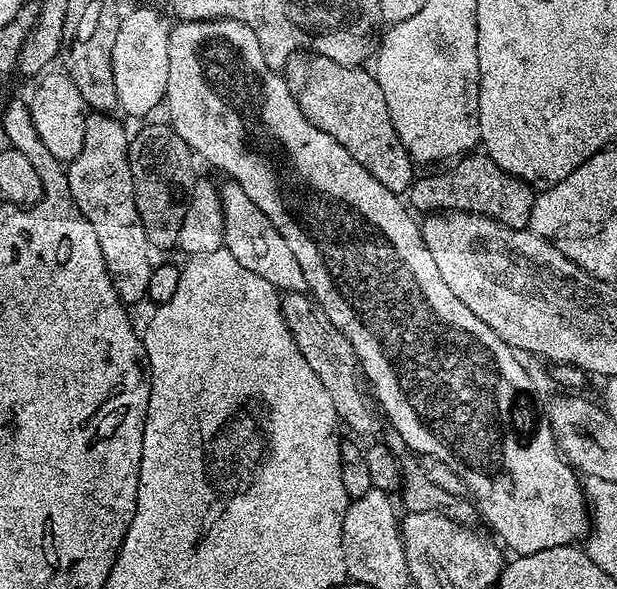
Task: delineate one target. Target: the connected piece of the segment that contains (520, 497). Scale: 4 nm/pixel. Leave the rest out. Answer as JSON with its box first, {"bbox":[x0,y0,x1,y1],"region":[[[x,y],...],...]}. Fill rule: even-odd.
{"bbox":[166,20,589,556],"region":[[[184,20],[176,23],[169,34],[166,108],[171,115],[171,127],[177,134],[181,134],[183,141],[191,147],[192,153],[198,159],[200,156],[201,159],[208,160],[213,167],[220,168],[227,178],[239,184],[241,190],[245,190],[245,194],[249,194],[249,198],[253,198],[253,202],[257,202],[257,206],[265,210],[269,222],[273,222],[273,226],[281,230],[281,238],[285,238],[305,273],[307,292],[314,296],[325,314],[329,314],[329,322],[333,322],[333,326],[337,326],[337,330],[341,330],[341,334],[349,338],[359,359],[359,367],[382,415],[385,420],[387,415],[387,420],[391,423],[388,425],[394,432],[401,434],[408,449],[419,456],[437,458],[445,462],[445,466],[452,468],[462,478],[464,489],[468,493],[472,492],[470,495],[478,501],[478,515],[487,519],[488,526],[492,528],[490,531],[504,545],[507,543],[512,548],[512,553],[520,556],[537,554],[537,550],[582,541],[589,532],[589,504],[585,499],[584,485],[576,470],[560,455],[544,413],[531,397],[531,376],[523,369],[516,349],[510,348],[497,333],[489,330],[489,326],[485,326],[485,322],[481,322],[481,318],[477,318],[477,314],[473,314],[473,310],[469,310],[469,306],[465,306],[465,302],[461,302],[461,298],[457,298],[457,294],[449,290],[449,286],[441,278],[441,273],[437,271],[433,254],[429,254],[429,246],[425,246],[420,221],[412,215],[408,205],[404,201],[403,205],[399,201],[402,199],[396,193],[385,190],[385,186],[381,186],[381,182],[377,182],[377,178],[373,178],[373,174],[369,174],[369,170],[365,170],[365,166],[361,166],[361,162],[357,162],[357,158],[353,158],[353,154],[349,154],[349,150],[345,150],[341,142],[337,142],[337,138],[329,138],[325,130],[317,130],[317,126],[313,126],[313,122],[305,118],[299,108],[296,93],[291,92],[282,75],[271,68],[269,62],[265,62],[265,54],[261,54],[261,42],[257,42],[257,34],[253,34],[249,26],[236,20]]]}

